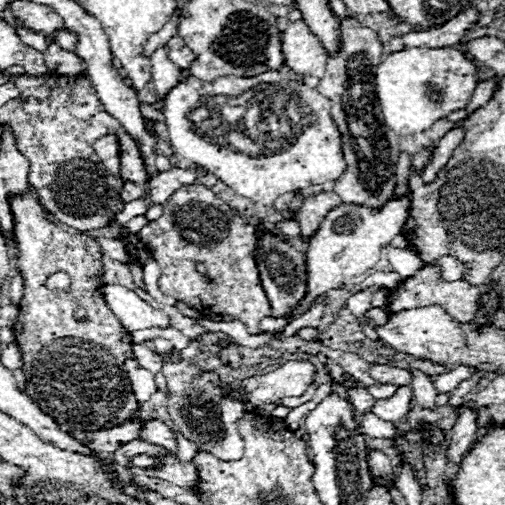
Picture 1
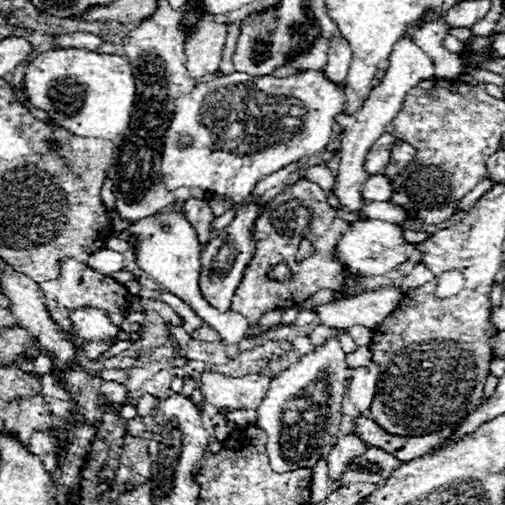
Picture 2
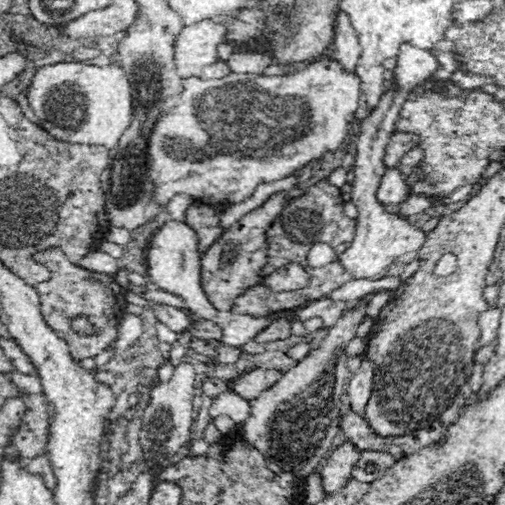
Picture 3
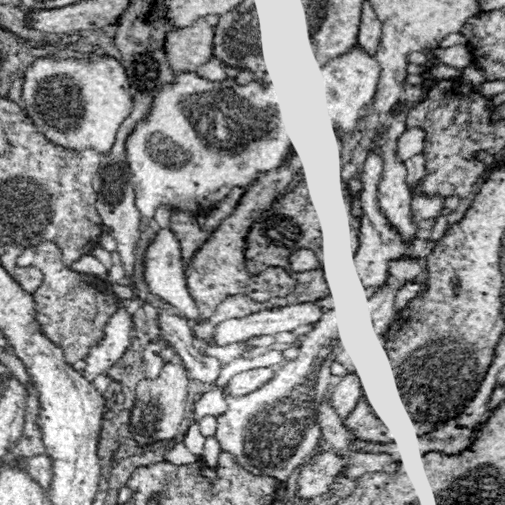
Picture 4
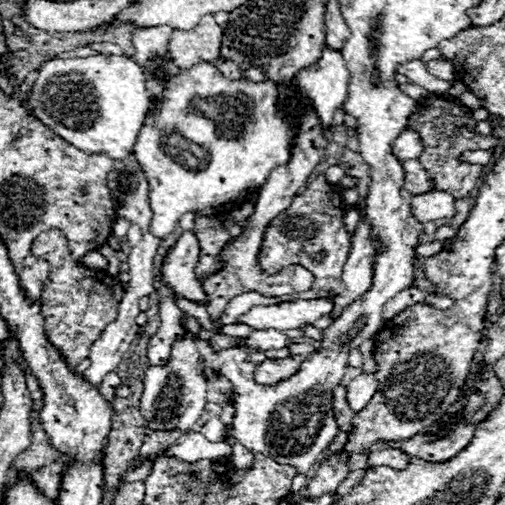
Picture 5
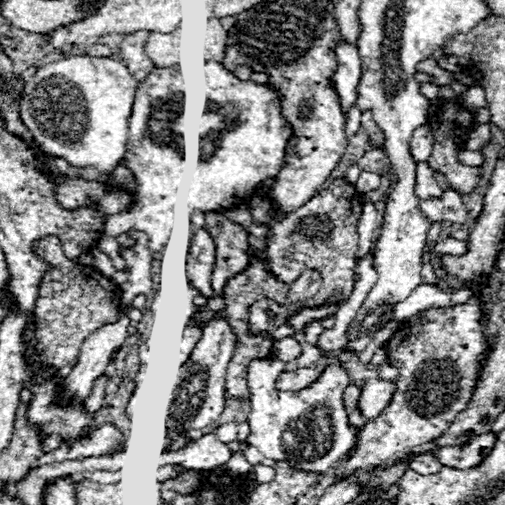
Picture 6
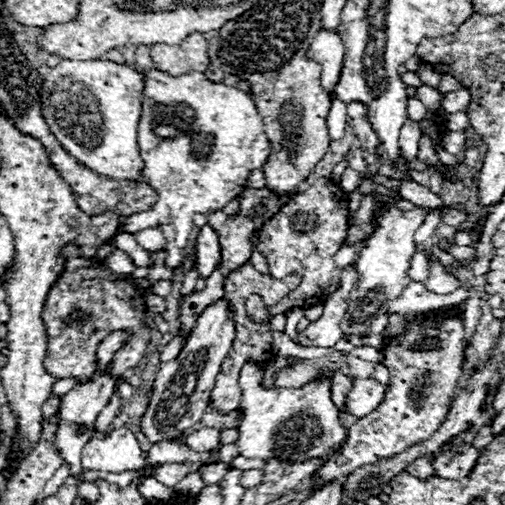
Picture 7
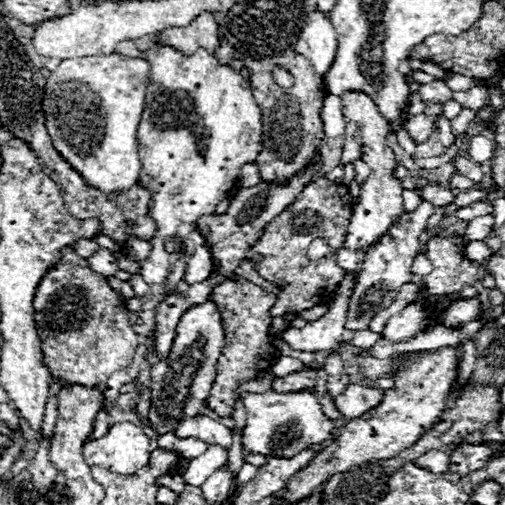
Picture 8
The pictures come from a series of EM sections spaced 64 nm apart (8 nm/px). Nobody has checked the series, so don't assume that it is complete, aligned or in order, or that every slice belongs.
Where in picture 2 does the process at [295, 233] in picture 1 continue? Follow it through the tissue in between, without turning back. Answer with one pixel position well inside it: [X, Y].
[219, 224]

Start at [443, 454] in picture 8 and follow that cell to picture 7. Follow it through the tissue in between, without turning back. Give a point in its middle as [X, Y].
[425, 469]

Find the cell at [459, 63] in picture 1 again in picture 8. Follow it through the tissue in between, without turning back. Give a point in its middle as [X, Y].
[93, 107]

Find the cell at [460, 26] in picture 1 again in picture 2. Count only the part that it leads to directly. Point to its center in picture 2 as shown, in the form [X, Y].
[81, 41]

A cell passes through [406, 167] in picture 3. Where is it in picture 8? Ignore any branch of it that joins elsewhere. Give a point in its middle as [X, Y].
[436, 195]

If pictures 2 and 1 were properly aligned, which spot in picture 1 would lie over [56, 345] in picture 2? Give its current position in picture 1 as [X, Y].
[456, 350]

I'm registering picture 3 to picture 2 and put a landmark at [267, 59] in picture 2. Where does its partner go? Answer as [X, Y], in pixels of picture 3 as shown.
[270, 57]

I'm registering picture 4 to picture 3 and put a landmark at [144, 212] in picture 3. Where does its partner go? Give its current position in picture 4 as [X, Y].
[129, 214]

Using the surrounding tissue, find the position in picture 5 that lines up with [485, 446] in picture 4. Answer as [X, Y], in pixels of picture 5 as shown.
[471, 447]

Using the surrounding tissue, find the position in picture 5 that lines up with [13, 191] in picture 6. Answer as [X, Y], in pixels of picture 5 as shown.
[28, 181]

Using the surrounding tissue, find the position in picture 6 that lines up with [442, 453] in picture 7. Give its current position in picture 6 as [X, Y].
[458, 448]

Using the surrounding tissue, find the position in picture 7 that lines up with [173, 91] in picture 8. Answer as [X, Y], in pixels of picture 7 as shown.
[168, 104]

